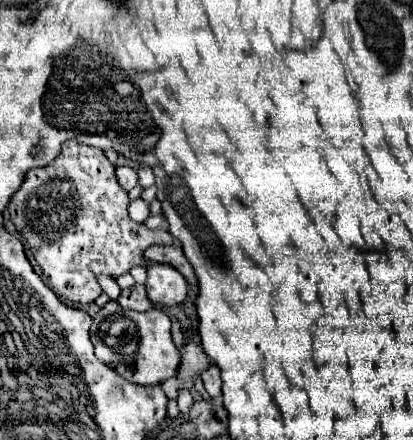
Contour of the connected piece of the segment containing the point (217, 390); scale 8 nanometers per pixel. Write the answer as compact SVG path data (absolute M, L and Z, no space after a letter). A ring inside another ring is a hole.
M211 364L203 374L201 374L203 386L207 390L207 394L211 398L219 398L221 396L221 378L219 378L219 368L215 364Z

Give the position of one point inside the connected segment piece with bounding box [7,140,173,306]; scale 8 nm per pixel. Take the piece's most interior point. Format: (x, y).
(73, 214)

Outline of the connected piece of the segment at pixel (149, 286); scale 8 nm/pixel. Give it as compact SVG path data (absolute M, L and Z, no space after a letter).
M151 264L147 268L145 290L149 300L157 306L175 306L187 298L185 278L165 264Z

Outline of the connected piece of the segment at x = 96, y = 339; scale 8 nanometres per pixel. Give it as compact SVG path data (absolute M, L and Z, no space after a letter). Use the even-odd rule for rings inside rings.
M111 300L93 316L91 342L95 346L95 356L133 384L153 386L177 376L181 356L171 340L171 320L161 310L137 314Z

